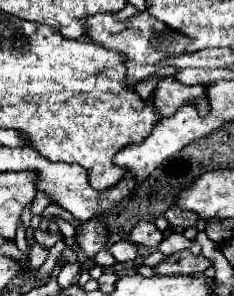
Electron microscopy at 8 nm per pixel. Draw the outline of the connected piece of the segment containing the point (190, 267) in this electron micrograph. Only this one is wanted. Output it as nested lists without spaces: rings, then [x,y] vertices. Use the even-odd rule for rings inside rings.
[[[181,250],[165,260],[161,260],[157,266],[153,266],[156,275],[196,275],[202,274],[211,266],[211,260],[203,254],[193,254],[191,250]]]

